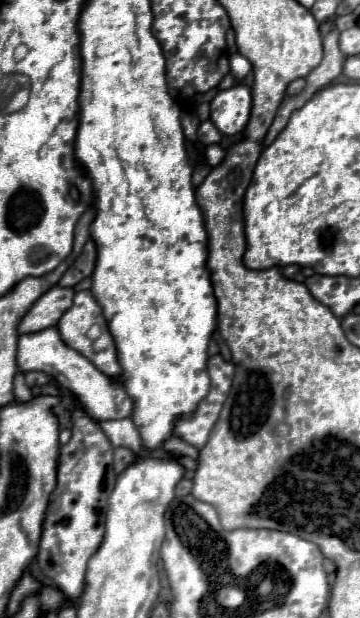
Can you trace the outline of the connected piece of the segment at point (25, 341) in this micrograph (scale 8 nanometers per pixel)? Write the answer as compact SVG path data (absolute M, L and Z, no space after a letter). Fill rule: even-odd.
M45 328L35 334L19 336L19 368L23 372L39 370L55 378L63 388L71 390L81 400L87 414L97 422L121 420L121 418L127 418L133 410L133 400L127 396L123 386L111 380L109 376L101 374L89 360L85 360L85 356L81 356L79 352L73 352L73 348L67 348L57 328Z

